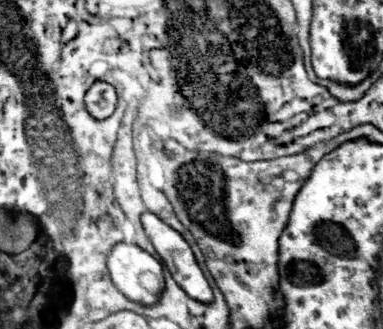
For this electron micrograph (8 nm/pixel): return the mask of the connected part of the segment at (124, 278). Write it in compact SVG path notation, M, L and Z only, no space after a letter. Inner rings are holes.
M118 242L108 254L108 272L116 288L140 304L154 304L164 288L162 264L136 244Z

